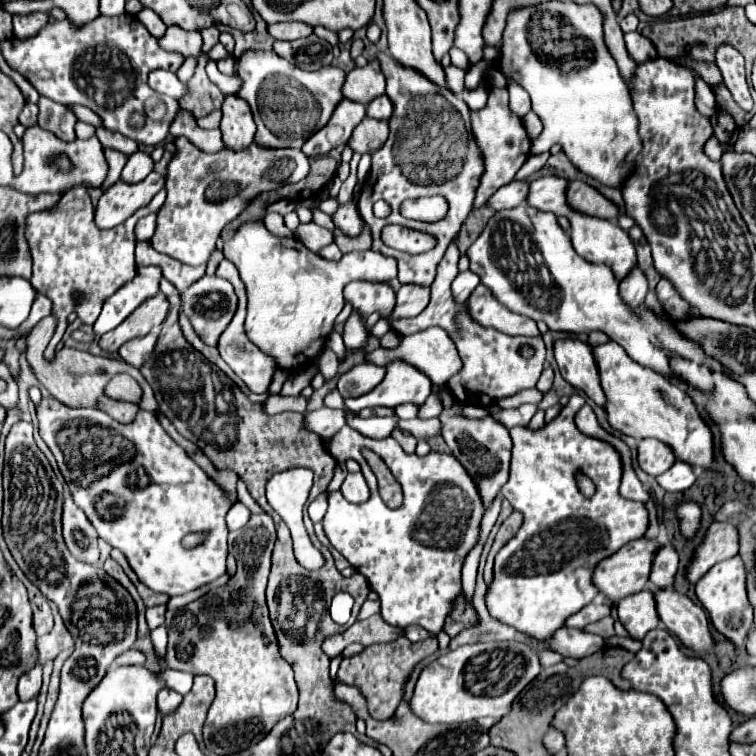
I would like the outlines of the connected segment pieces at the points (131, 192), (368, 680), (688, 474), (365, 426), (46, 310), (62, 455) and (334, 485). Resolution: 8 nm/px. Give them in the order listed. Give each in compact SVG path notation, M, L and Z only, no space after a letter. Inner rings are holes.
M155 171L141 183L113 183L99 199L95 209L95 223L99 229L111 229L131 217L137 209L145 207L155 193L159 193L165 185L165 179Z
M399 637L393 643L369 645L361 653L341 661L337 681L359 687L361 693L367 697L369 715L373 719L385 721L395 715L395 709L403 699L403 689L405 689L407 677L411 675L415 665L421 663L425 657L433 655L435 651L437 651L437 637L429 637L429 639L417 641L417 643L411 643L407 637Z
M677 461L669 471L661 473L657 477L657 483L669 491L669 493L681 493L685 489L689 489L693 483L697 481L697 475L693 471L691 465L683 463L683 461Z
M349 413L347 423L349 423L353 429L357 429L359 433L367 435L367 437L383 439L383 437L389 437L389 433L397 427L399 417L393 415L393 417L371 417L371 419L359 419L355 413Z
M37 292L33 305L31 307L31 313L29 315L29 319L27 319L27 321L25 321L25 323L23 323L23 327L21 327L21 329L29 329L29 327L31 327L31 325L35 325L35 323L37 323L37 321L41 321L41 319L43 319L43 317L47 317L47 315L51 315L51 308L52 308L52 303L50 301L50 299Z
M53 397L41 399L35 409L39 433L55 455L73 501L85 511L97 535L127 557L143 585L173 597L203 587L225 573L229 533L225 515L235 501L163 431L155 415L139 409L135 421L123 425L101 409L73 409ZM105 493L111 493L119 503L95 503ZM189 533L203 533L203 543L195 549L183 547L183 537Z
M339 463L336 467L334 477L330 484L327 487L327 491L335 491L340 490L340 487L346 478L347 475L347 469L345 467L345 463Z

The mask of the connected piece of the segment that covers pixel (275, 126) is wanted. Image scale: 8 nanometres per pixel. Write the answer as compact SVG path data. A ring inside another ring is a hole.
M247 51L239 61L239 77L243 79L239 97L251 105L253 119L257 123L255 143L263 147L301 147L313 133L327 125L337 103L343 99L343 69L323 67L321 71L305 73L291 67L273 51ZM297 101L305 101L305 107L295 107L293 103Z

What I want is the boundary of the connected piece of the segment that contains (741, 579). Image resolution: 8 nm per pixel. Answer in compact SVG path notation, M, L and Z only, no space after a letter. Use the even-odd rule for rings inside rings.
M731 557L723 563L717 563L715 567L709 569L705 577L699 579L697 583L697 599L701 601L703 609L709 613L709 619L713 627L723 633L735 647L745 647L747 633L753 627L753 609L747 599L747 589L745 589L745 569L741 557Z

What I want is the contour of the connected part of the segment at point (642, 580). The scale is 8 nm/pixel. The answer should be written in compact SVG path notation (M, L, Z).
M635 539L635 541L627 543L615 555L611 555L605 561L599 563L599 567L595 569L595 575L593 575L593 583L611 601L619 601L619 599L623 599L627 595L639 593L649 583L651 563L653 563L653 557L659 551L659 547L661 547L661 543L657 539Z

